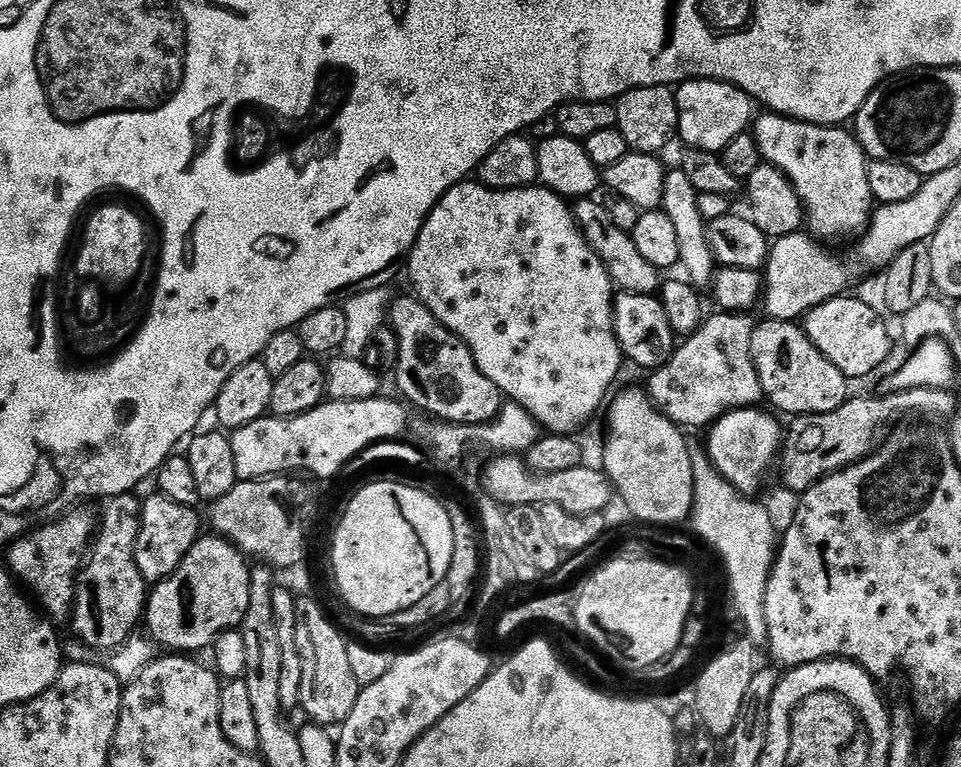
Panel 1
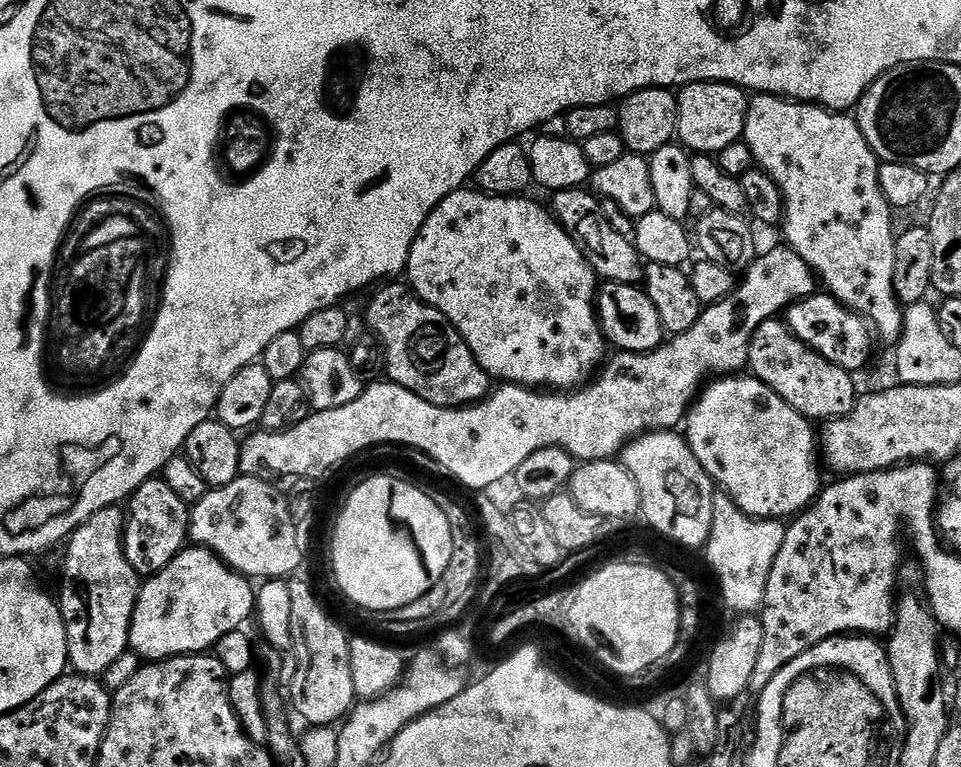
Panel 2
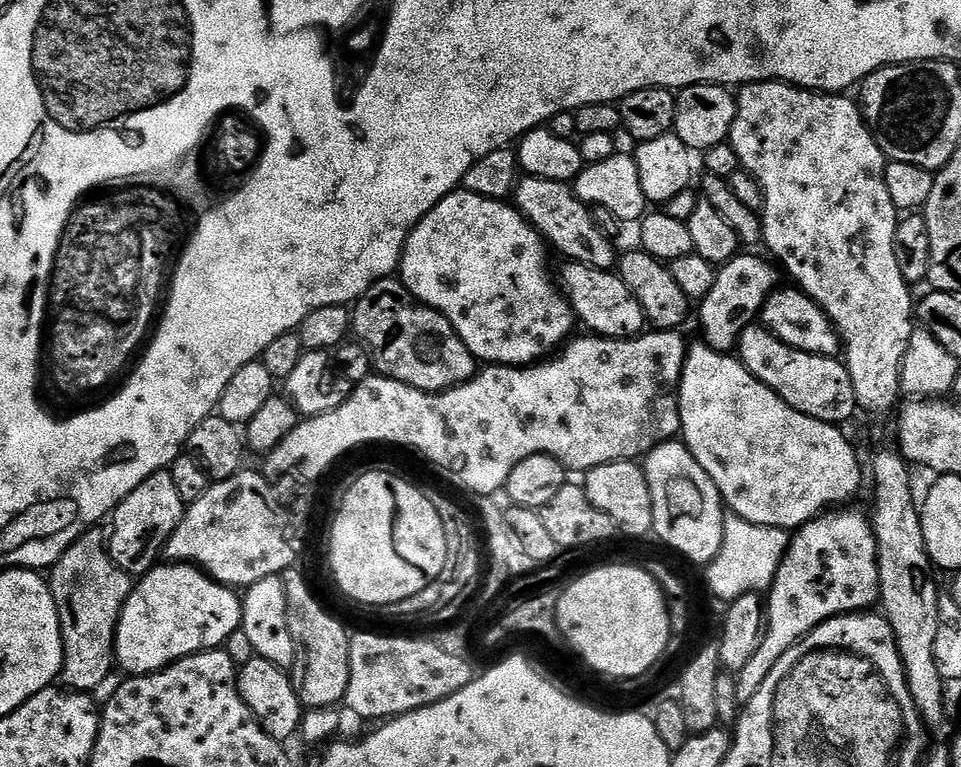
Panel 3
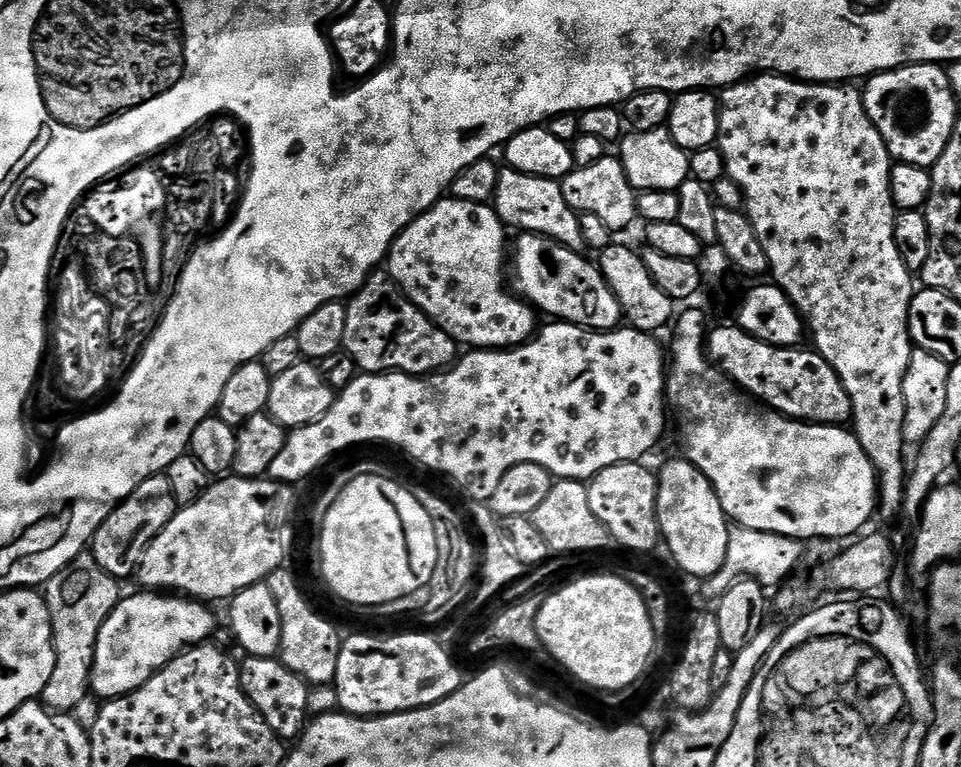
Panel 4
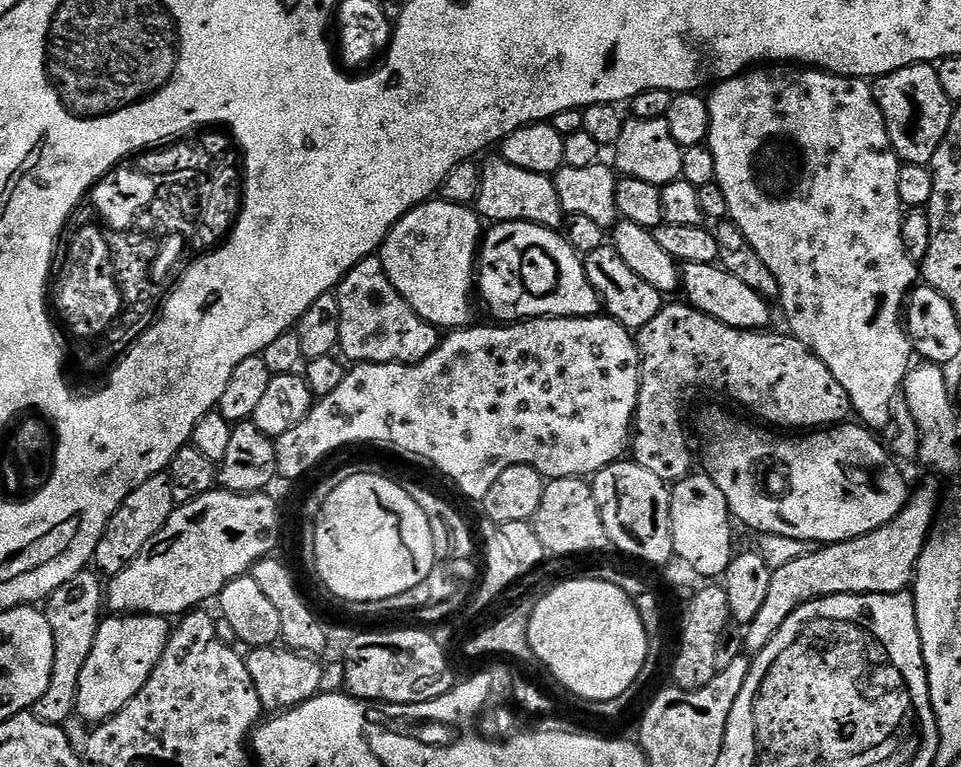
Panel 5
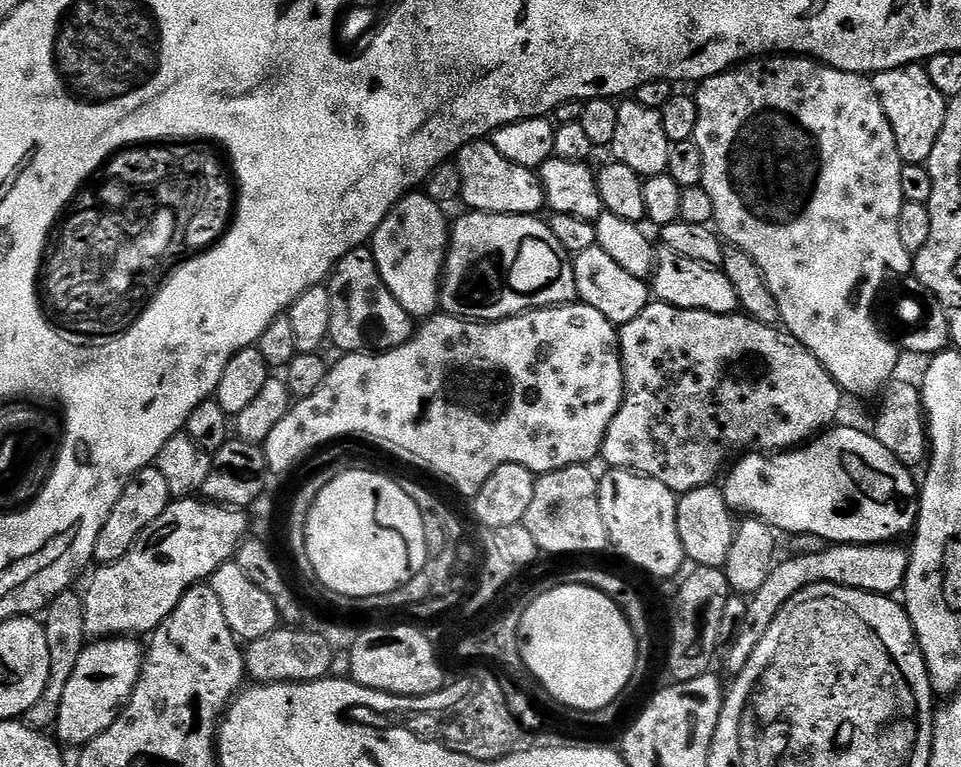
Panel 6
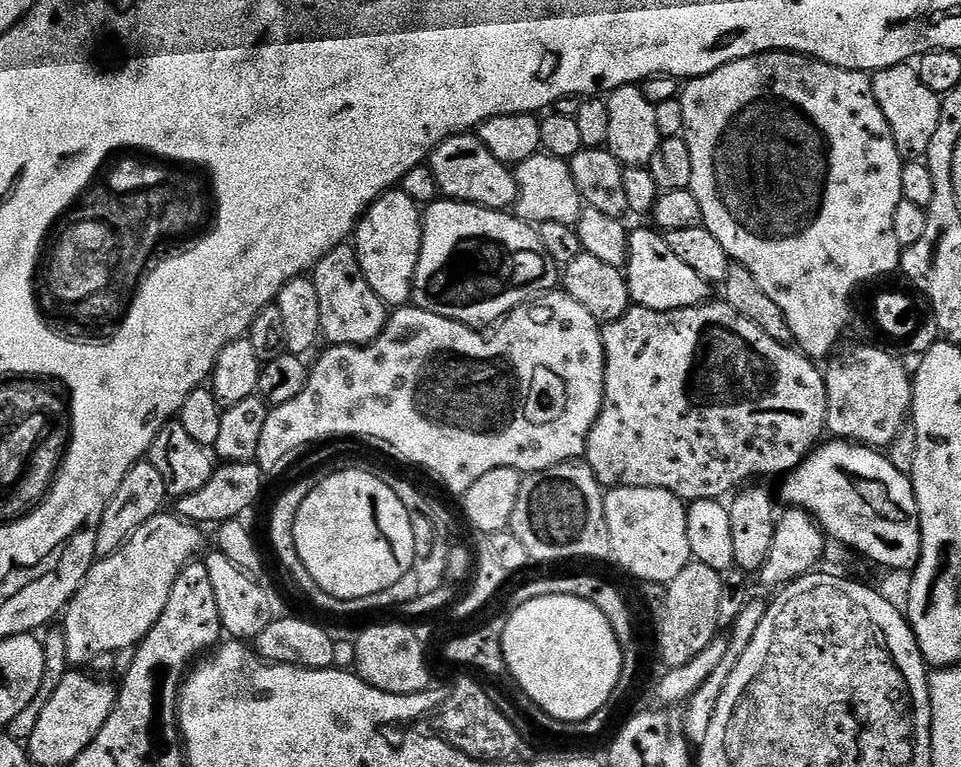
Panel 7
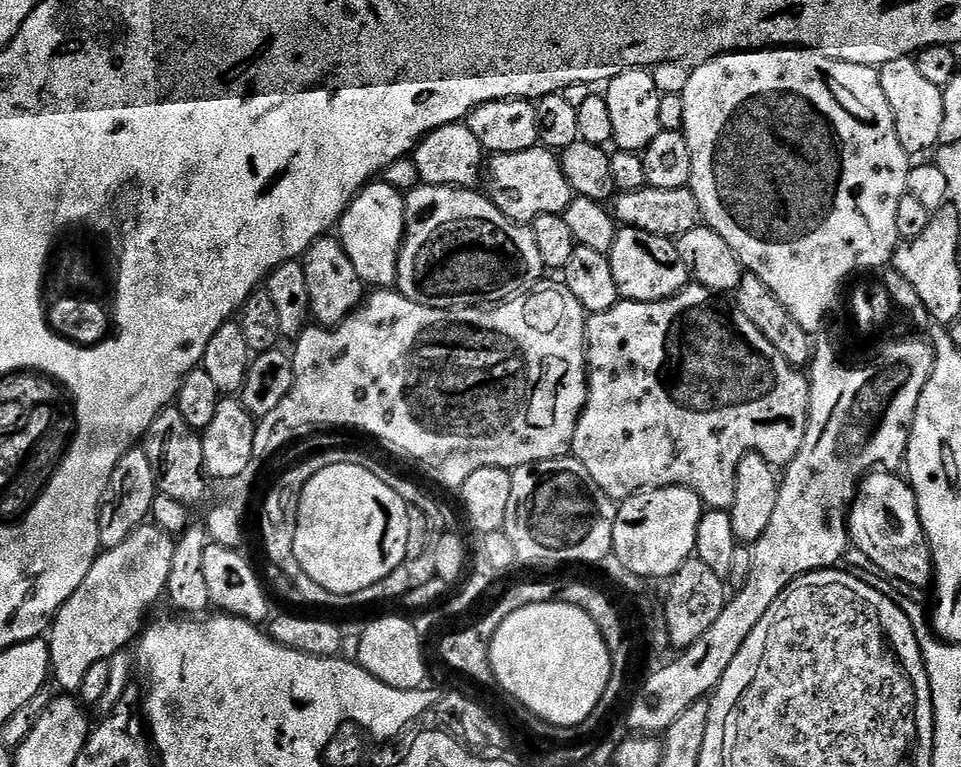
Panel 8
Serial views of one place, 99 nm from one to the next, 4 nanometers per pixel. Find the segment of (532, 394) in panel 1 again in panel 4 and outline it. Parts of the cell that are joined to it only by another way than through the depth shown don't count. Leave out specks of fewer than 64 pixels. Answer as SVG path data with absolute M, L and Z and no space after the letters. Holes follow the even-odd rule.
M445 198L438 201L431 210L423 212L417 220L410 226L406 226L406 230L402 230L402 234L392 244L392 249L388 252L386 261L386 271L392 277L392 281L404 291L414 302L414 306L418 306L421 312L428 313L428 317L440 327L446 334L450 334L461 345L467 346L469 349L478 348L516 348L520 344L524 344L527 340L531 340L538 331L538 323L536 324L537 309L533 308L527 300L519 295L513 294L504 285L504 276L506 280L506 253L510 248L510 236L506 233L506 226L500 221L500 215L496 213L495 207L491 203L479 204L478 202L466 202L465 200L457 200L455 198Z

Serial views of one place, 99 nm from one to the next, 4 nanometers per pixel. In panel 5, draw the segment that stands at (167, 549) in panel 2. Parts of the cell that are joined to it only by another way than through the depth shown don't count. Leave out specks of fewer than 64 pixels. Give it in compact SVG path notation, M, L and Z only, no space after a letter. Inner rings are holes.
M166 474L151 476L138 484L110 518L96 547L95 567L108 578L126 570L126 566L130 566L130 562L134 562L134 558L142 554L142 546L146 546L146 542L150 542L150 538L154 538L154 534L158 534L158 530L166 526L175 507L177 507L176 499L170 490L170 478Z

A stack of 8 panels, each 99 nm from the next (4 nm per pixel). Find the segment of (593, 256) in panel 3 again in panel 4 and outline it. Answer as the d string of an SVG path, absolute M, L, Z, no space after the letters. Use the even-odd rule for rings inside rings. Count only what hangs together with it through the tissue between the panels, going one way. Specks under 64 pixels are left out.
M507 166L501 167L494 207L505 226L512 227L513 224L520 228L516 230L521 233L533 232L539 236L548 236L564 248L578 253L585 251L580 217L570 206L570 202L566 202L566 194L562 194L562 186L558 180L538 178L534 174L522 174Z

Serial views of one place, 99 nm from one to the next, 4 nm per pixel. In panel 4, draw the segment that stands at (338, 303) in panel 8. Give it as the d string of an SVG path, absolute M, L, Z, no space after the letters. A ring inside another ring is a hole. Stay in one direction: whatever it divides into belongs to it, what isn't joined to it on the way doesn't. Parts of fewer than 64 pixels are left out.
M373 271L368 281L347 301L343 351L354 358L361 373L404 372L407 376L427 376L455 364L456 348L458 341L441 330L428 313L414 306L387 271Z

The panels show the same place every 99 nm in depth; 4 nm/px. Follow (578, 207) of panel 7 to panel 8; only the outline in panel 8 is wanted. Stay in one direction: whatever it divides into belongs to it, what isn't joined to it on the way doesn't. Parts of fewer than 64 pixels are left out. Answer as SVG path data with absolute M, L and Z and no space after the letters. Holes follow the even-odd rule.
M537 146L518 154L495 154L486 164L486 195L506 218L516 224L531 225L542 214L563 214L574 193L553 149Z

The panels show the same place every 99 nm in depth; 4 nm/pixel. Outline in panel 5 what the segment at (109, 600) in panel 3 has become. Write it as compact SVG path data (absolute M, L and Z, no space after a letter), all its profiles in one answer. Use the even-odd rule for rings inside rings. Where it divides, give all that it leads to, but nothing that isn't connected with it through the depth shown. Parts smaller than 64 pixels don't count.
M85 570L74 574L70 582L58 586L51 596L47 597L46 615L50 622L50 630L54 634L54 666L50 674L50 686L46 686L46 694L38 698L30 711L42 722L63 726L66 718L70 718L76 711L76 691L78 678L82 674L82 666L86 666L86 658L90 658L90 650L94 646L96 631L100 629L102 613L102 597L106 588L101 577L95 571Z

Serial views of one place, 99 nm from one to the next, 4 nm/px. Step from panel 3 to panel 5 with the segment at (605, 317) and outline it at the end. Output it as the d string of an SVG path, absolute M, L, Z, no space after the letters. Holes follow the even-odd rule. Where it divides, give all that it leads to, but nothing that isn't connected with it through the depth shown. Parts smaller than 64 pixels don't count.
M530 222L493 223L483 233L478 249L478 296L500 322L539 320L542 316L599 316L600 295L586 278L584 261L555 228L544 228Z

